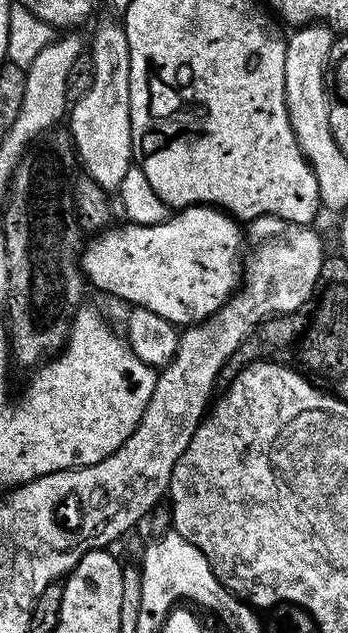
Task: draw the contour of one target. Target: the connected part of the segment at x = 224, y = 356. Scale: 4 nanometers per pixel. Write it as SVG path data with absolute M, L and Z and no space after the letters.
M256 217L248 222L247 245L248 248L249 245L253 248L253 258L246 265L244 262L239 291L234 292L222 309L212 313L201 324L188 326L178 336L177 349L189 349L189 375L216 375L220 378L222 367L236 358L233 356L236 355L237 348L252 335L256 325L264 326L270 319L280 319L287 313L296 313L314 300L326 268L325 249L315 230L308 225L296 225L293 221L284 221L278 217Z

